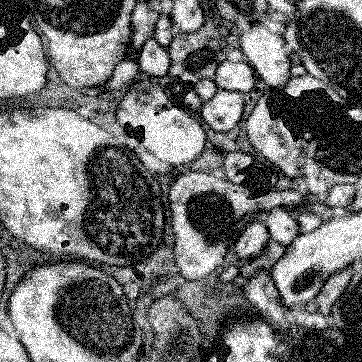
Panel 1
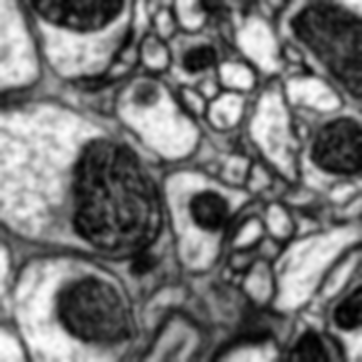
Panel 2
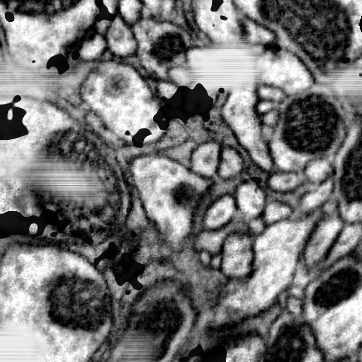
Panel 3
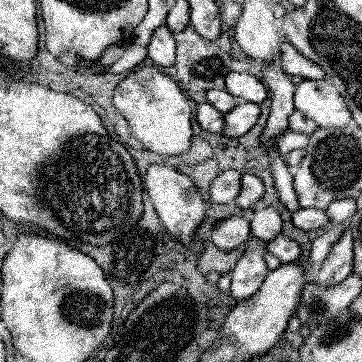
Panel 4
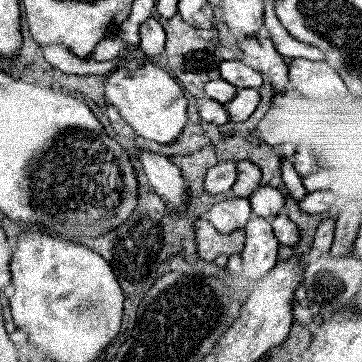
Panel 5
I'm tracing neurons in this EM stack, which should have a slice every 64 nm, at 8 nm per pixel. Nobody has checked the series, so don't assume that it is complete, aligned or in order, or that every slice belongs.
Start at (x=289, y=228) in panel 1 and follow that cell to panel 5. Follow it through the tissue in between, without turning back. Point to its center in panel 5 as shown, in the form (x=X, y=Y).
(x=266, y=203)

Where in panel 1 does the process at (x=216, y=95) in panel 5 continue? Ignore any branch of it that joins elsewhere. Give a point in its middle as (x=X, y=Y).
(x=206, y=89)

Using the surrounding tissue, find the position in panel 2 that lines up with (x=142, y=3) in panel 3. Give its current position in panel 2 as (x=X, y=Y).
(x=177, y=14)

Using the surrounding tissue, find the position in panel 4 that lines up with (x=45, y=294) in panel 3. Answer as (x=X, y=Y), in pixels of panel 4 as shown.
(x=52, y=296)

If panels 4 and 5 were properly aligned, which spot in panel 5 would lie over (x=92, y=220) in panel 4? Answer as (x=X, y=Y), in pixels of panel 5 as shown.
(x=97, y=220)

